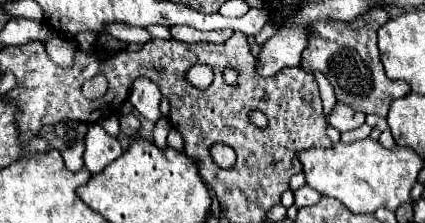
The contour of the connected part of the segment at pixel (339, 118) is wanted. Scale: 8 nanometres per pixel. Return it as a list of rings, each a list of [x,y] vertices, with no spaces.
[[[337,103],[337,105],[333,107],[333,113],[329,115],[327,121],[329,121],[337,131],[345,133],[345,131],[351,131],[351,129],[361,127],[361,125],[365,123],[365,113],[353,111],[351,107]]]

